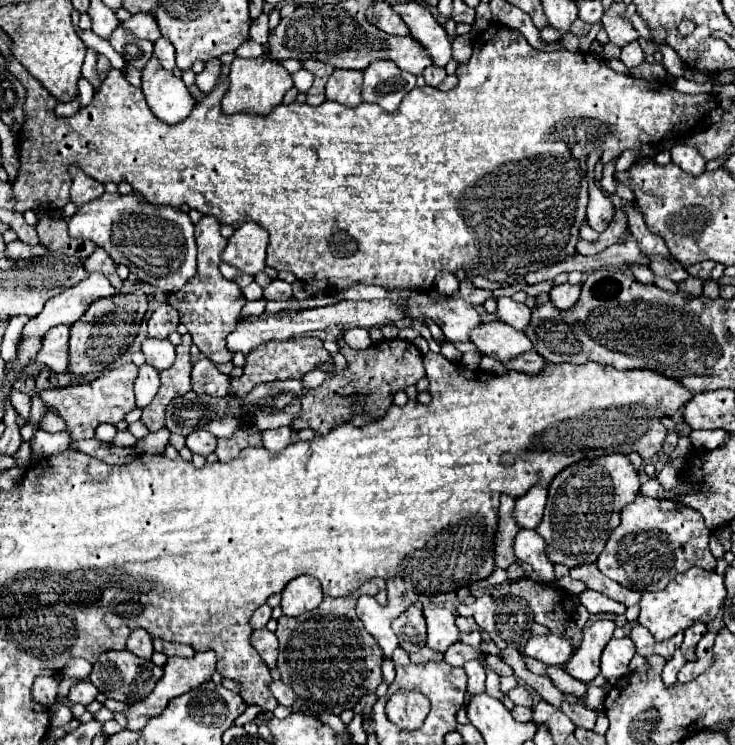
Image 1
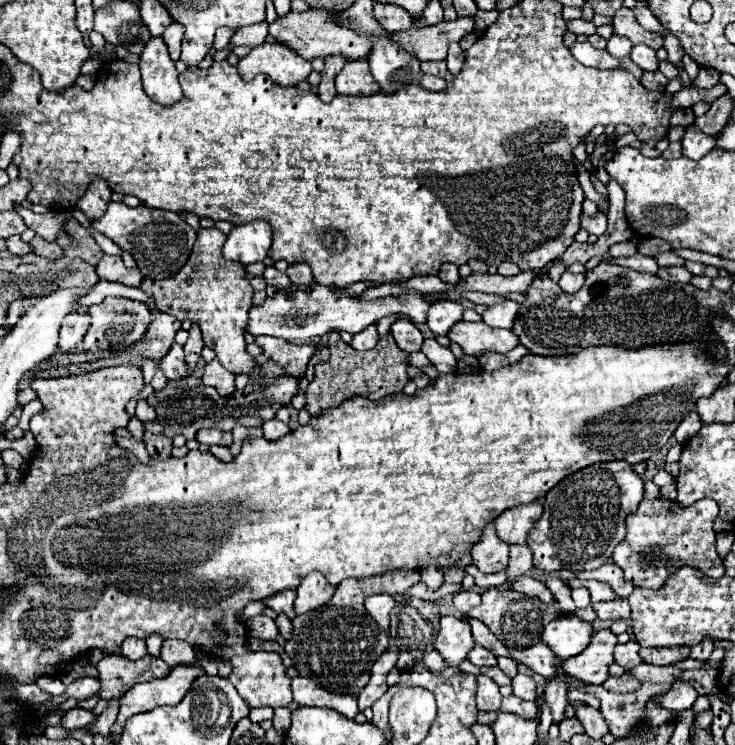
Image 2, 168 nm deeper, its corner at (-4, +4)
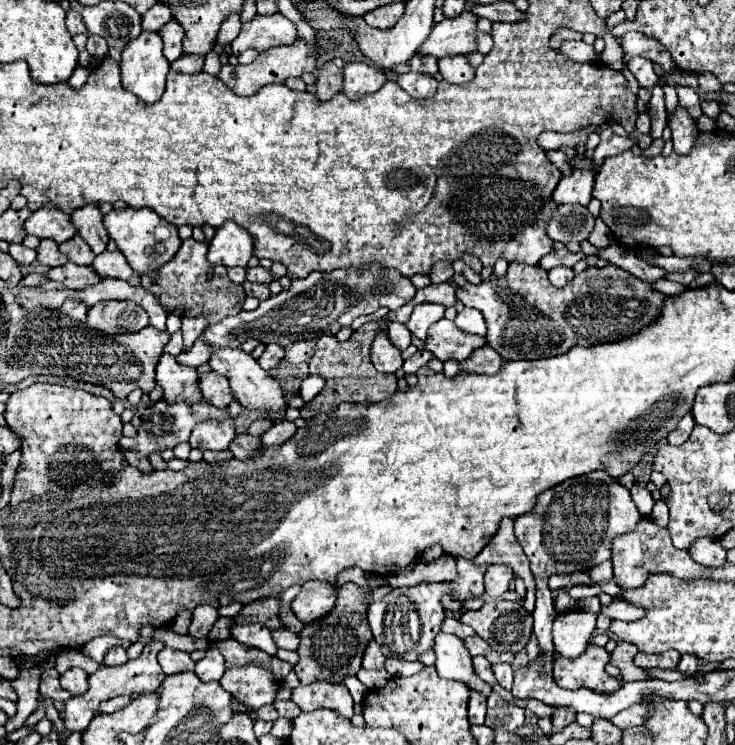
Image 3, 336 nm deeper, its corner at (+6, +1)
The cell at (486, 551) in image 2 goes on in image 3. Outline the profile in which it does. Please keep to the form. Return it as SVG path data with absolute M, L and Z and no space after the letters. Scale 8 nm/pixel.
M456 559L456 569L458 569L458 577L456 581L450 583L450 595L454 599L442 599L442 607L446 611L450 611L452 615L460 617L464 601L478 597L484 593L484 573L486 567L476 567L472 561L468 559Z

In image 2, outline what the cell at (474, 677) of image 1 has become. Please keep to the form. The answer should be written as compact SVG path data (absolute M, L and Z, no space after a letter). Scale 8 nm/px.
M478 674L476 678L478 678L478 692L476 692L478 710L486 710L486 712L498 710L500 702L502 702L502 696L498 692L498 684L494 684L494 680L488 678L486 674Z

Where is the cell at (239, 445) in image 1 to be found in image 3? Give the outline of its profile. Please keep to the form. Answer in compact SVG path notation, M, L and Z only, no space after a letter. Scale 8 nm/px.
M248 433L236 435L236 439L230 443L230 451L232 451L234 457L240 459L240 461L246 461L246 459L252 455L252 451L258 451L260 447L262 447L260 439L258 439L258 437L252 437L252 435L248 435Z

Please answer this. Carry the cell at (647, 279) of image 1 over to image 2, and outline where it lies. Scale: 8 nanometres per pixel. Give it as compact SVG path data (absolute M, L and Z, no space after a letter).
M626 240L622 243L617 243L609 249L611 257L627 257L632 256L637 252L636 242L633 240Z

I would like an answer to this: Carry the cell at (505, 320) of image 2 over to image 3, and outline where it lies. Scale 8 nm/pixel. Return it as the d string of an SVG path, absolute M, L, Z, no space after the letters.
M464 309L464 311L460 311L458 315L456 315L456 319L454 319L454 323L456 323L456 327L460 327L462 331L466 331L466 333L472 333L472 335L486 335L486 323L484 323L484 317L482 317L482 313L480 311L476 311L476 309Z

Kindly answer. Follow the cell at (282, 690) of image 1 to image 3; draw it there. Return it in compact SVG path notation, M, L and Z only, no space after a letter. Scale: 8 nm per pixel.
M310 683L310 685L298 685L292 693L292 701L302 711L314 711L314 709L332 709L340 713L342 717L352 717L352 697L348 689L342 683Z

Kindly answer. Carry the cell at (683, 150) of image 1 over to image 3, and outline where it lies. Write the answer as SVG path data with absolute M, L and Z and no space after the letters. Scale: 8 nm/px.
M676 107L676 111L668 113L668 127L672 129L672 143L674 143L674 151L678 151L680 155L690 153L698 129L696 123L690 119L688 111L684 107Z

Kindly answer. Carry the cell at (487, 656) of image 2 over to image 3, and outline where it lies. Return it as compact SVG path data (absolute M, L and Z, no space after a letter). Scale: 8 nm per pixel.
M474 657L474 671L476 671L476 675L478 675L482 681L486 681L488 685L496 685L496 683L498 683L498 681L494 679L492 665L490 665L484 657Z

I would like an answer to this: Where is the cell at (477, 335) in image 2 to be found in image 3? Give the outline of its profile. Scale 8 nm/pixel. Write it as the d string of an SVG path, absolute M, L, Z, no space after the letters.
M440 319L438 323L430 325L428 337L426 337L426 349L440 361L462 361L466 359L474 349L484 347L486 339L480 335L470 335L460 331L454 321Z

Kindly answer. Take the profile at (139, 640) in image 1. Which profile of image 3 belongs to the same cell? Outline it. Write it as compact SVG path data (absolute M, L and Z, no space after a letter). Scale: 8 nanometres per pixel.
M112 647L104 655L104 665L112 665L114 667L114 665L122 665L126 661L128 661L128 657L126 657L126 649L124 647Z

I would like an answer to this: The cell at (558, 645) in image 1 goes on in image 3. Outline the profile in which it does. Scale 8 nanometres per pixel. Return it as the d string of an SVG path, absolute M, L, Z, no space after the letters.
M566 611L554 619L554 649L562 657L578 657L586 651L590 637L596 629L596 613L588 611Z

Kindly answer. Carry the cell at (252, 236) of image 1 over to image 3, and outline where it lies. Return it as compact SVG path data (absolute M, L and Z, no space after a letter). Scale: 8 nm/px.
M226 221L216 229L208 245L208 261L226 267L246 267L252 257L252 237L234 221Z

